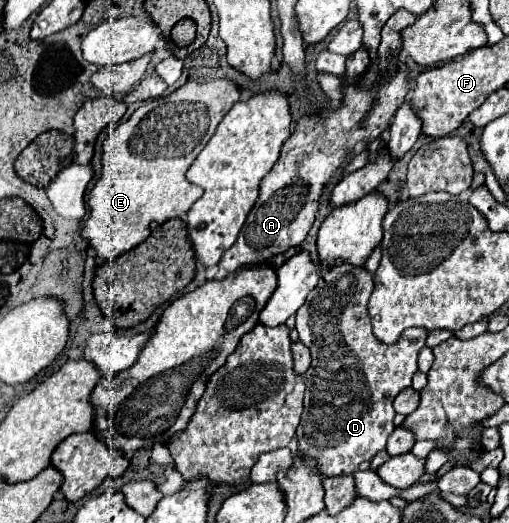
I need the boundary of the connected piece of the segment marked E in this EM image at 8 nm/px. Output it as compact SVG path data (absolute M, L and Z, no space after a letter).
M232 80L206 84L188 82L170 96L148 100L104 144L104 170L90 190L90 218L82 236L96 248L98 258L114 260L150 236L150 224L182 218L202 196L202 188L186 180L186 170L212 138L224 114L240 100L242 88Z

